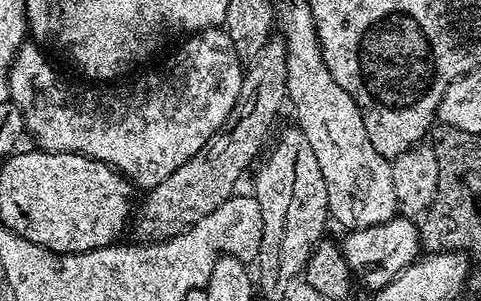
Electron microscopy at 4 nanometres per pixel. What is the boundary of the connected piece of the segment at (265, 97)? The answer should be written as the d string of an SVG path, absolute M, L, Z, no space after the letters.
M269 41L265 43L262 49L258 49L258 53L253 59L247 60L243 73L244 84L234 101L234 109L230 109L228 120L220 126L219 131L215 131L208 138L206 145L202 145L202 149L198 149L198 153L194 153L194 157L190 157L185 163L178 165L178 169L174 169L174 173L170 173L170 177L166 177L166 181L149 187L143 192L144 215L137 217L136 224L134 224L135 219L131 224L131 227L133 226L132 235L136 238L133 240L144 243L159 243L171 238L175 233L191 227L199 219L206 217L214 209L218 209L218 205L222 205L227 201L228 196L233 194L235 187L232 186L235 185L240 170L247 165L248 158L259 147L264 133L276 117L276 110L280 107L280 95L282 99L285 73L283 42Z

